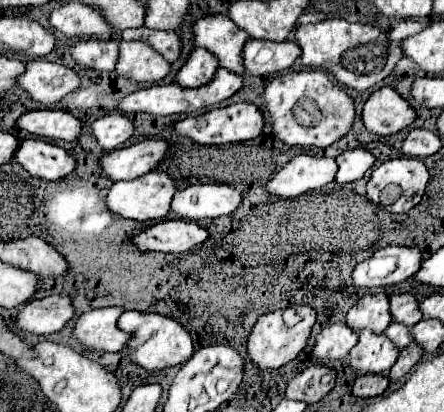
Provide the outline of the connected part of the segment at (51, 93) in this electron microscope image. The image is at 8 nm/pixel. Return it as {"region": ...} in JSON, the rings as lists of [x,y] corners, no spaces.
{"region":[[[46,59],[28,61],[26,65],[28,67],[20,79],[20,87],[26,89],[30,97],[44,107],[60,103],[68,93],[80,87],[78,73],[66,65]]]}

